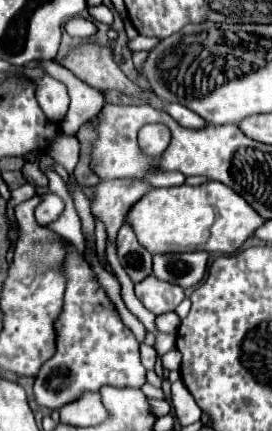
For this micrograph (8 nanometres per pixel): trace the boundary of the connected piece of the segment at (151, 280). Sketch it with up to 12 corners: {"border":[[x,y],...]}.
{"border":[[147,276],[135,294],[153,314],[165,314],[185,298],[183,288]]}

